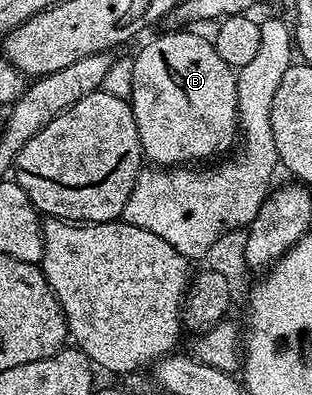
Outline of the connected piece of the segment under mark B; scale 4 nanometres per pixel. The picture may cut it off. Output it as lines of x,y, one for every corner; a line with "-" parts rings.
173,29
170,35
161,35
158,39
153,39
138,55
133,59
133,93
131,96
131,106
133,108
133,116
135,117
135,125
139,129
139,141
141,142
141,150
144,158
149,159
150,164
160,165
162,168
169,169
174,165
193,165
196,159
209,159
212,155
221,155
233,143
233,138
239,135
239,92
237,90
237,77
234,68
227,65
227,61
223,61
223,57
219,57
216,46
212,42
209,43
201,35
196,35
193,29

